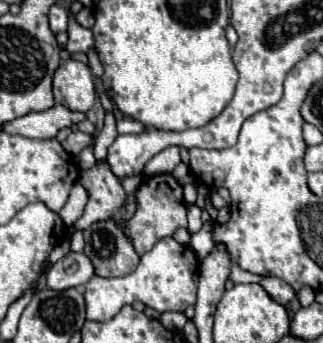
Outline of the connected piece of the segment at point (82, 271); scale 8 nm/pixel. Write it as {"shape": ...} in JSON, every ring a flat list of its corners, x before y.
{"shape":[[68,252,68,256,50,268,50,288,60,292,66,288,86,286,94,274,94,264,84,252]]}

